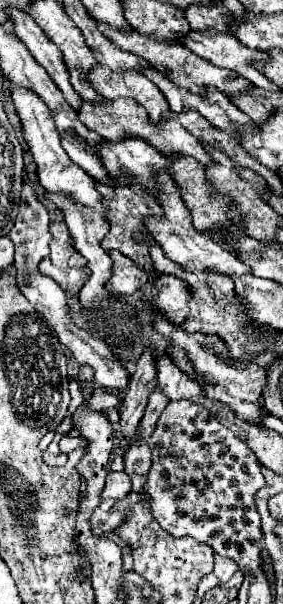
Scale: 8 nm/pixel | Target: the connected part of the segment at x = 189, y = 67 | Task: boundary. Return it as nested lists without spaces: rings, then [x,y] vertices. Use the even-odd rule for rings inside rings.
[[[96,22],[96,24],[98,24],[98,28],[102,30],[102,34],[104,34],[106,38],[110,38],[120,50],[132,52],[132,54],[136,54],[136,56],[148,60],[148,62],[150,62],[152,66],[156,66],[160,72],[166,72],[168,78],[170,78],[174,84],[178,84],[178,86],[190,90],[192,94],[198,94],[198,96],[206,98],[206,96],[208,96],[206,88],[208,88],[208,86],[214,86],[216,90],[220,90],[220,92],[226,94],[226,96],[240,96],[240,94],[246,94],[248,90],[254,88],[250,80],[242,78],[240,74],[236,74],[236,72],[232,72],[232,70],[224,70],[224,68],[218,68],[218,66],[206,62],[204,58],[200,58],[200,56],[196,56],[194,52],[190,52],[186,46],[160,46],[160,42],[152,42],[152,38],[144,38],[144,34],[136,34],[136,30],[132,30],[134,34],[124,34],[124,32],[120,32],[120,30],[108,30],[108,26],[104,26],[104,22]]]

